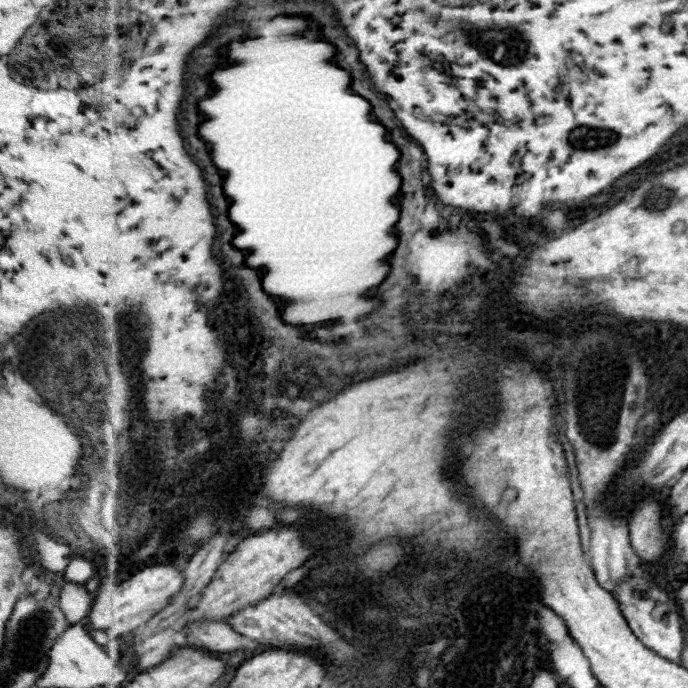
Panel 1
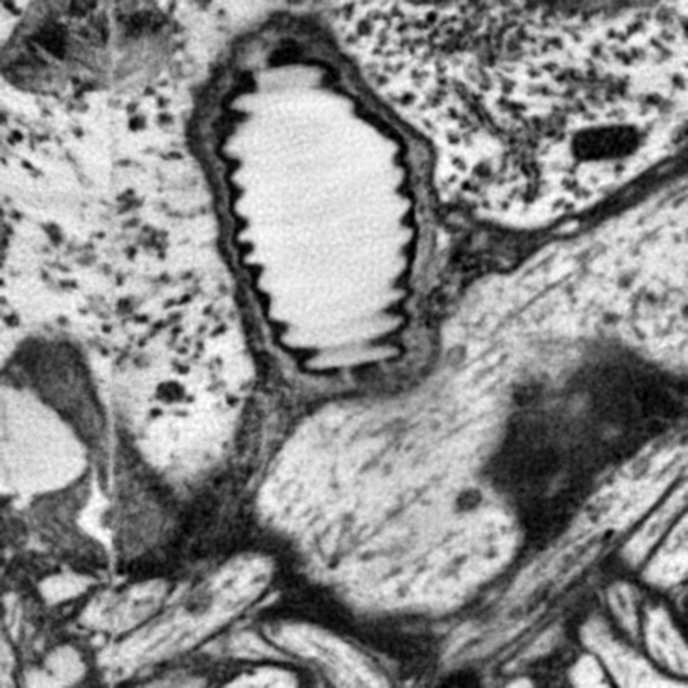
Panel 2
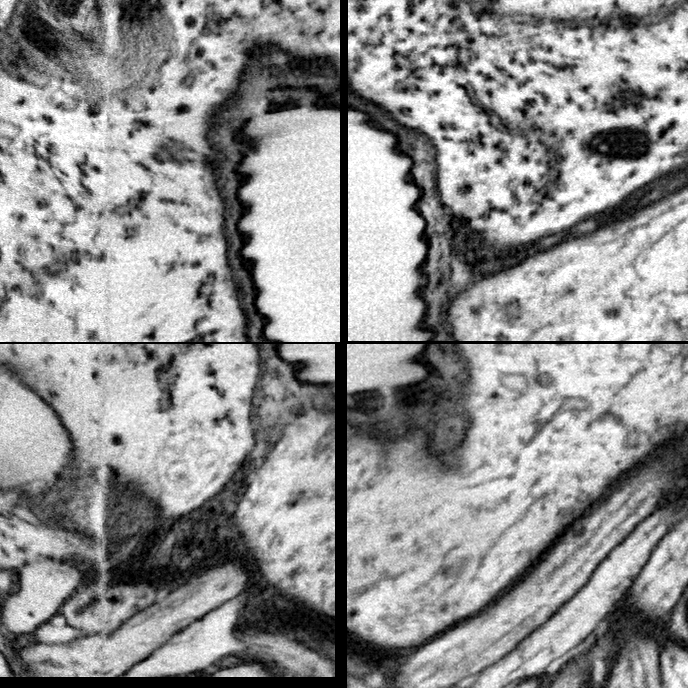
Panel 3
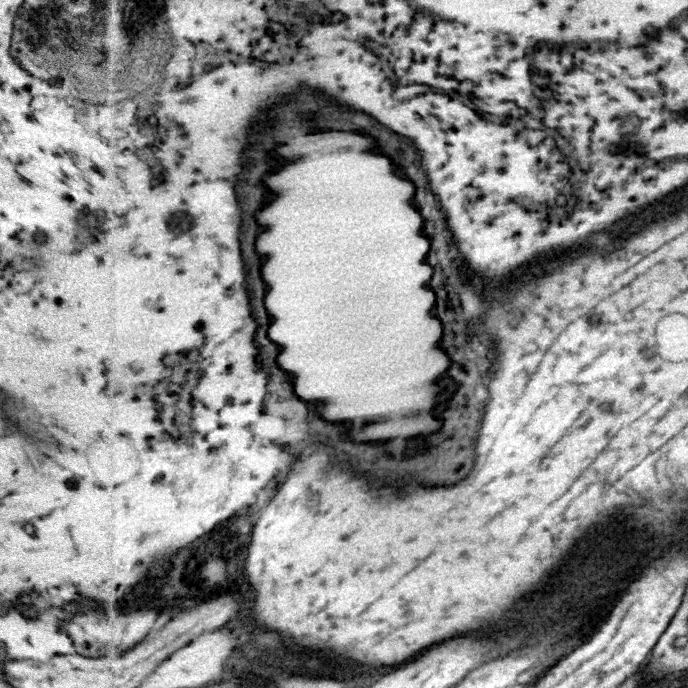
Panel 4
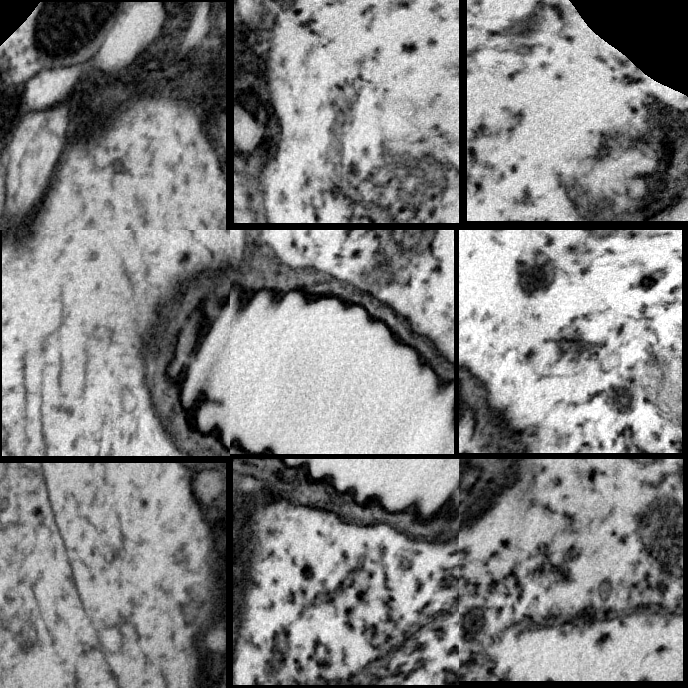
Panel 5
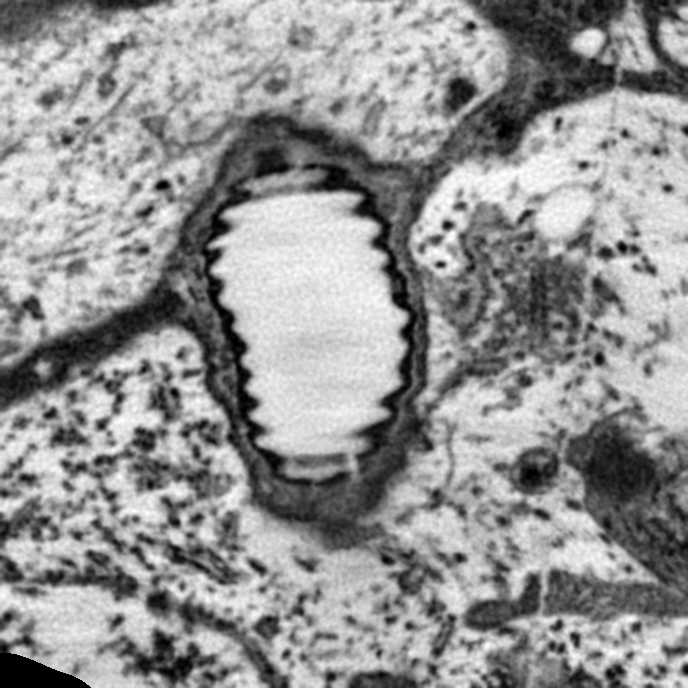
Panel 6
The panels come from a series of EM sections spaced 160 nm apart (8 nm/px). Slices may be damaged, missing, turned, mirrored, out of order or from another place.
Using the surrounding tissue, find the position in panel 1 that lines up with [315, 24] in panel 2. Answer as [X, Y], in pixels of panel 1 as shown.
[315, 24]

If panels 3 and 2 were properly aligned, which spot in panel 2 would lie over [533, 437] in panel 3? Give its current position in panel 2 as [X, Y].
[531, 437]

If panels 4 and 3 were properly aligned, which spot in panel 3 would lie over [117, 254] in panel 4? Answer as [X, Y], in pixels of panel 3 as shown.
[112, 251]

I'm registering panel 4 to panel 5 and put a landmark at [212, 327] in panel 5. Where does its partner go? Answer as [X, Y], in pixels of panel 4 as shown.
[390, 465]

